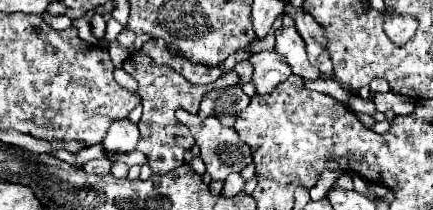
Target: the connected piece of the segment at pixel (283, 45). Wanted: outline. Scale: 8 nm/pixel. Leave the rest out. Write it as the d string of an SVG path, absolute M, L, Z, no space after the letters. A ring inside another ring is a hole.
M280 27L276 31L276 51L284 55L286 63L290 65L292 73L302 79L318 79L320 71L316 71L314 65L308 61L308 53L304 47L304 41L296 27Z

